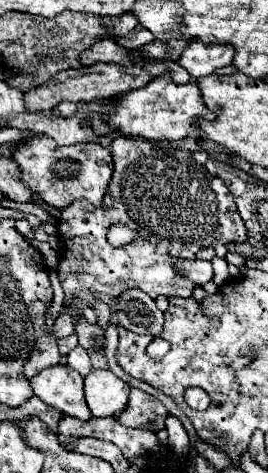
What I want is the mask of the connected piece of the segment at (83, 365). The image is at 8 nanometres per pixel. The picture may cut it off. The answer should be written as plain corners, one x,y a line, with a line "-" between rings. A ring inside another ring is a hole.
77,345
69,355
69,367
73,367
79,375
83,375
83,377
87,377
91,371
93,371
93,367
91,367
91,361
89,361
89,355
87,355
87,351
81,347
81,345

